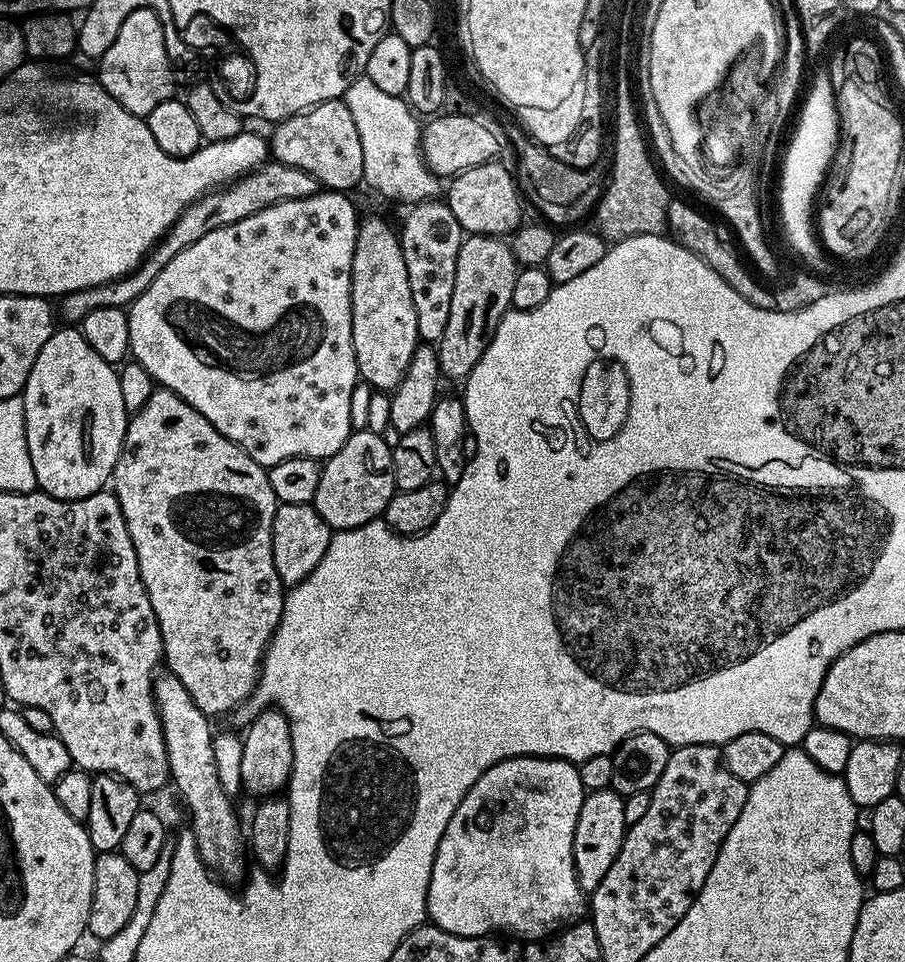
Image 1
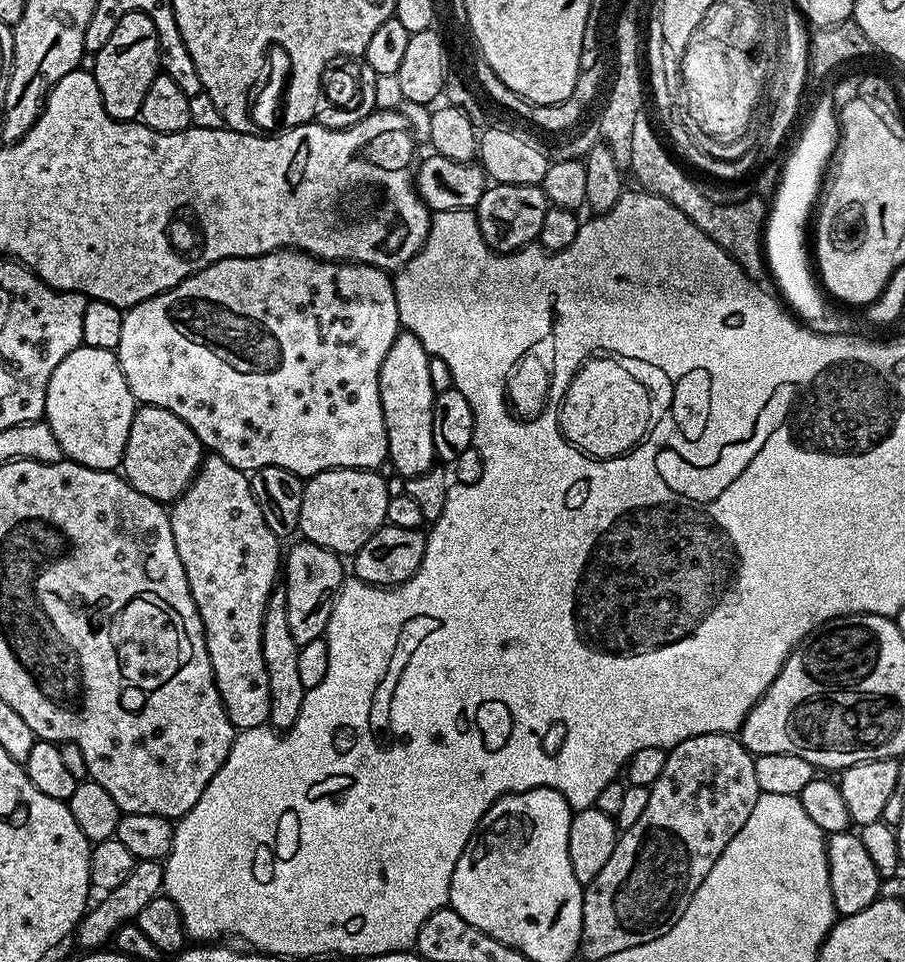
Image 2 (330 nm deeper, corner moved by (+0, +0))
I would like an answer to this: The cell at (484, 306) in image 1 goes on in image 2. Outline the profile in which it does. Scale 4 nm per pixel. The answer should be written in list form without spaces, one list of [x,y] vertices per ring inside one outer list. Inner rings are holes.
[[[498,184],[485,187],[482,198],[475,206],[476,221],[482,238],[495,252],[518,252],[529,247],[539,237],[542,218],[550,205],[539,184]]]

